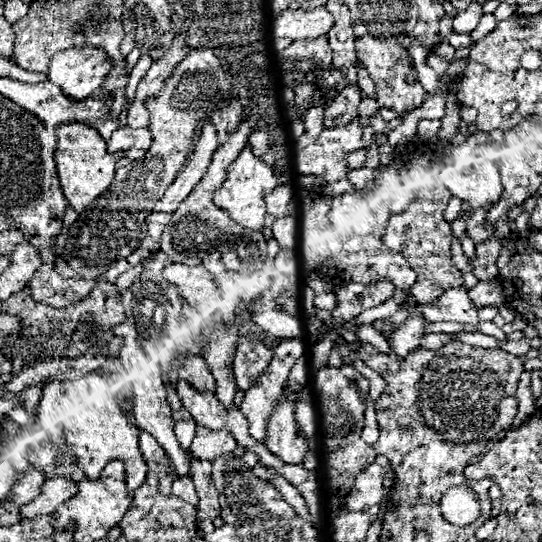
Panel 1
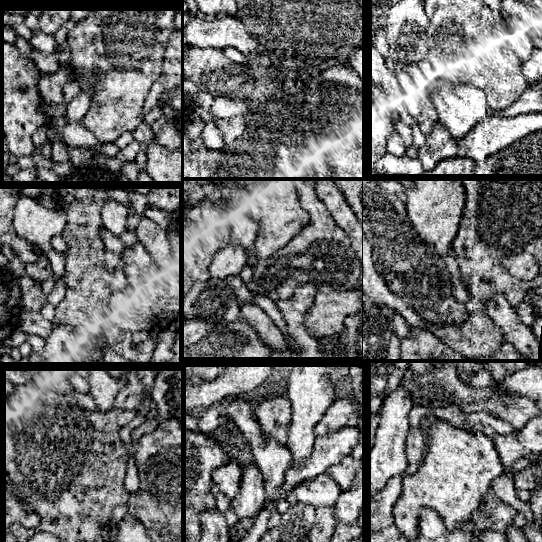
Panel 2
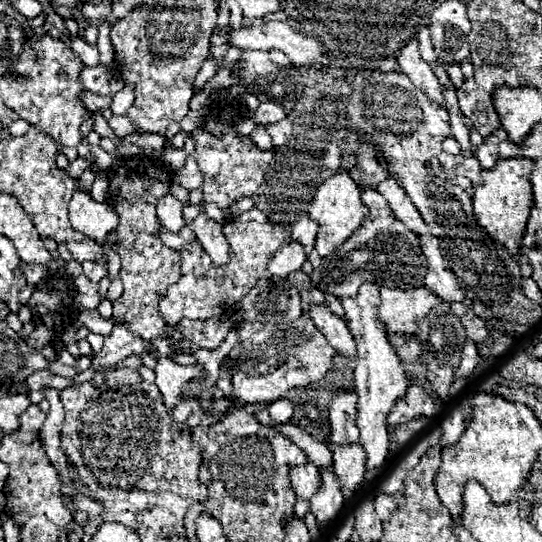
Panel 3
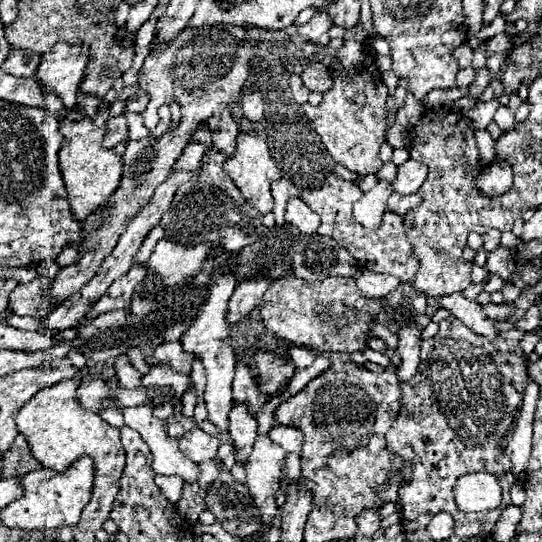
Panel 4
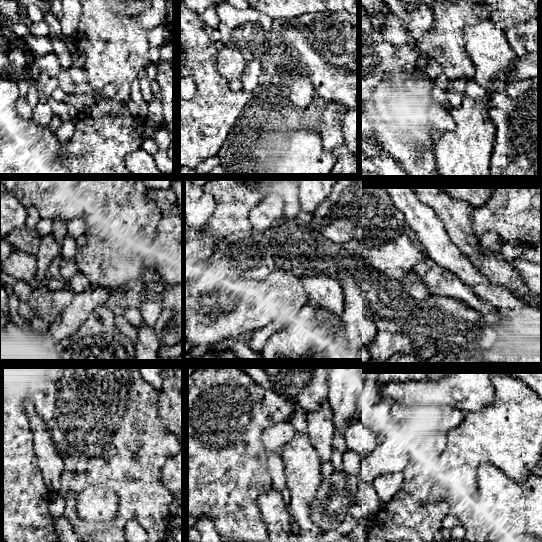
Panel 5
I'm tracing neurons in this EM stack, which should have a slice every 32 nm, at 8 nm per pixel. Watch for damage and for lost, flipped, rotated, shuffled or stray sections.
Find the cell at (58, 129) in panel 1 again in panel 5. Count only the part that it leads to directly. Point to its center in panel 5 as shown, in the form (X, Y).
(462, 155)

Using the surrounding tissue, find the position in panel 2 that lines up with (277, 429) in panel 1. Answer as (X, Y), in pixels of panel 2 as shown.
(255, 479)

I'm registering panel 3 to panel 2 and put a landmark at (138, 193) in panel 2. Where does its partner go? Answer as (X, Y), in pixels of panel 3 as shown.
(193, 187)

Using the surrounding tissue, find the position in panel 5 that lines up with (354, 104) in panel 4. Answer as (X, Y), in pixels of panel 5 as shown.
(192, 93)

